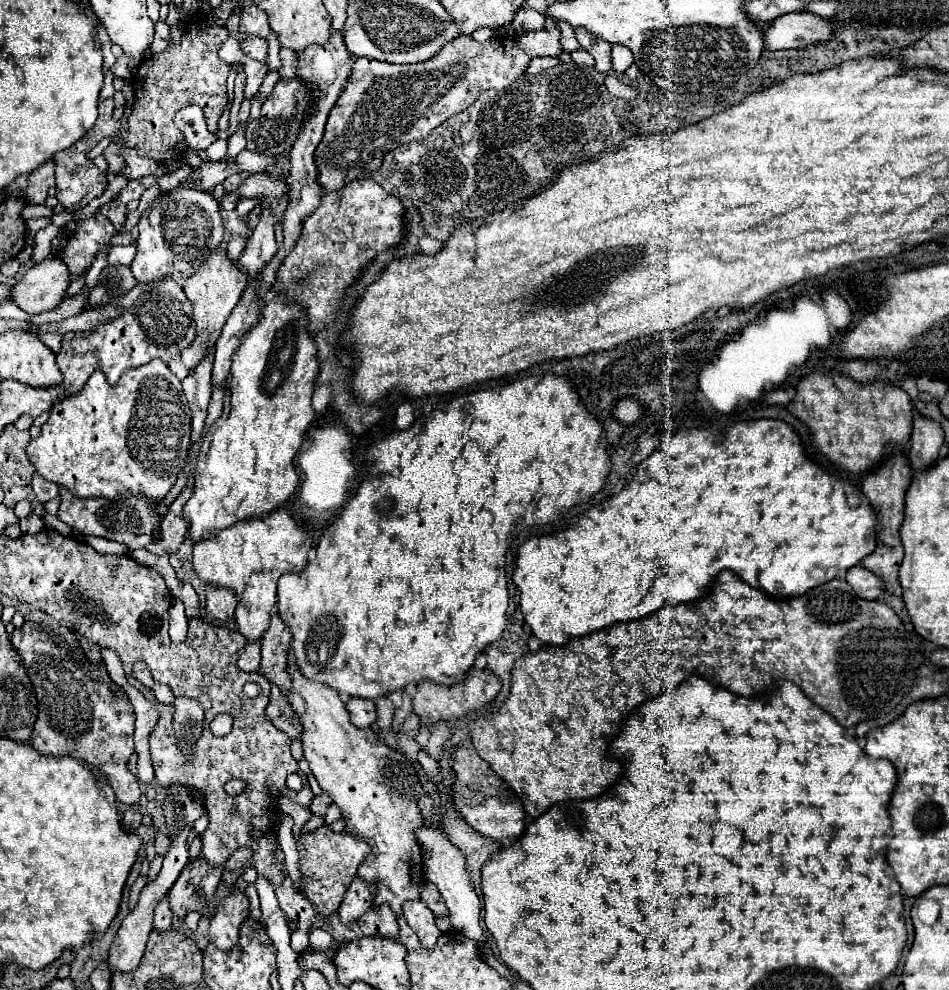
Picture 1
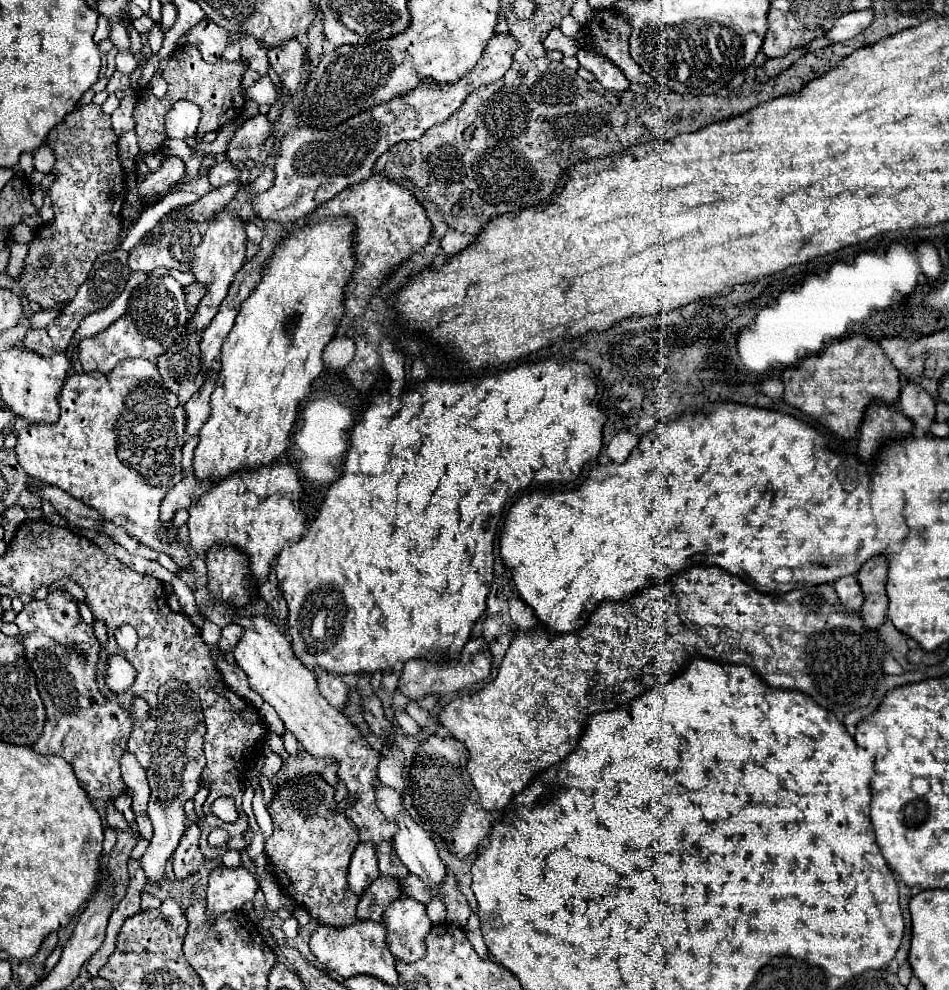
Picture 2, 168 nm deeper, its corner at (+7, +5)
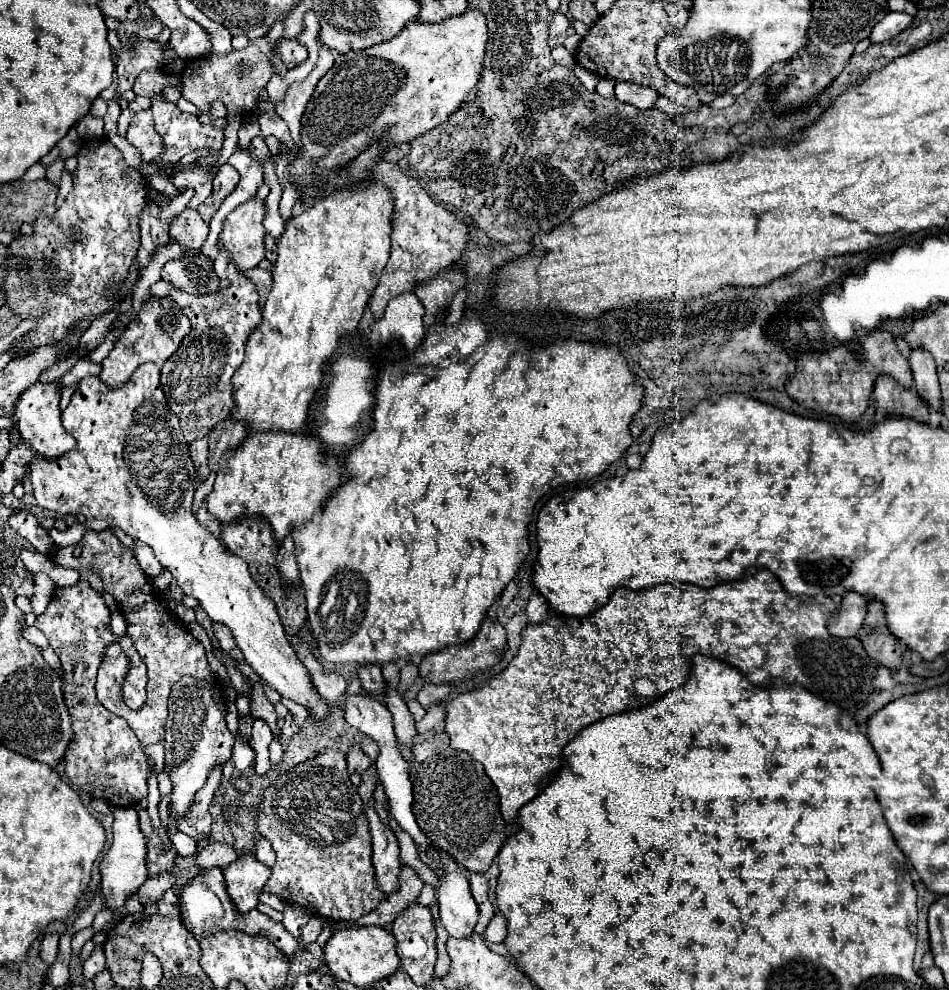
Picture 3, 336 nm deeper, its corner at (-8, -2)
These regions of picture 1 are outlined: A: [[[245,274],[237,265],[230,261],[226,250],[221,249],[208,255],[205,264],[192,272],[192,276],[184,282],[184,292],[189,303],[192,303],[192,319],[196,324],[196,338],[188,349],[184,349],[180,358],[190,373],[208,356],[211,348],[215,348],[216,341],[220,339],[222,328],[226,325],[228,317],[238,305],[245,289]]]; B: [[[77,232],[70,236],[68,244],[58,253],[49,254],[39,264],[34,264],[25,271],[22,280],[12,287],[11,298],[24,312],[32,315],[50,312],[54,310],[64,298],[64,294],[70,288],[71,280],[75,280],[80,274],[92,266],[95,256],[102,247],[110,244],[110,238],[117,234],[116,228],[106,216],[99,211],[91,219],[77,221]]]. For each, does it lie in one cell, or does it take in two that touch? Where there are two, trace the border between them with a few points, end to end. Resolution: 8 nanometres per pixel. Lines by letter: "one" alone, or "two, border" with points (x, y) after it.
A: one
B: two, border (58, 252), (68, 268), (71, 279)

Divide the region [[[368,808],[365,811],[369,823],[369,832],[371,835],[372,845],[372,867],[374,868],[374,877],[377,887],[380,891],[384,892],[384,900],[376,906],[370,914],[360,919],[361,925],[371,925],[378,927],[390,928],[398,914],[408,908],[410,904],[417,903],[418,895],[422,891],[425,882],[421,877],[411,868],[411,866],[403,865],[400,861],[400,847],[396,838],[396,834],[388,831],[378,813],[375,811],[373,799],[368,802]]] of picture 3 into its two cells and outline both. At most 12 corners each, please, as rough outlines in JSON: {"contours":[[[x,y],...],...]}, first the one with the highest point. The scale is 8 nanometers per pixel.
{"contours":[[[373,799],[365,811],[377,887],[396,891],[403,863],[396,834],[388,831]],[[403,865],[396,891],[360,919],[390,928],[402,910],[417,903],[425,882]]]}

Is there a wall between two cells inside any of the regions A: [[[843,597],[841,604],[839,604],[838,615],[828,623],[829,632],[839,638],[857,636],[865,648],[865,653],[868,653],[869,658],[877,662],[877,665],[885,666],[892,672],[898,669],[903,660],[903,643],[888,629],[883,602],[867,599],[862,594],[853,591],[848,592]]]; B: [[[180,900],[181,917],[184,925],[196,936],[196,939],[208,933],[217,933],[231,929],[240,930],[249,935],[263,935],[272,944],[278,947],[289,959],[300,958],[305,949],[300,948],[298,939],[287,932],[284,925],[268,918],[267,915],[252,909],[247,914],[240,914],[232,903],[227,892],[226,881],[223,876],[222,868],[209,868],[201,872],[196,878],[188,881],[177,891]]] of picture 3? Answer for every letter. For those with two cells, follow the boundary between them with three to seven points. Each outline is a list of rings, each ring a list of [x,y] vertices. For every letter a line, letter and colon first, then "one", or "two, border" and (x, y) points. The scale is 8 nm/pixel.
A: two, border (869, 599), (865, 616), (857, 635)
B: one

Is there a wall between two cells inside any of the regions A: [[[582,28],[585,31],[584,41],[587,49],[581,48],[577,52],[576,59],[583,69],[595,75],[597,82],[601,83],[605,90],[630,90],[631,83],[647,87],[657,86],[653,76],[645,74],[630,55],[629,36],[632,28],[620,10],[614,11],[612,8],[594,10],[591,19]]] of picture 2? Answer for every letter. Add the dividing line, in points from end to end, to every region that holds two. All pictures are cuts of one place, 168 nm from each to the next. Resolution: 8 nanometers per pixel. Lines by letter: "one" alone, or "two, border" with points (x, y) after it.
A: two, border (587, 49), (601, 55), (615, 65), (630, 83)

